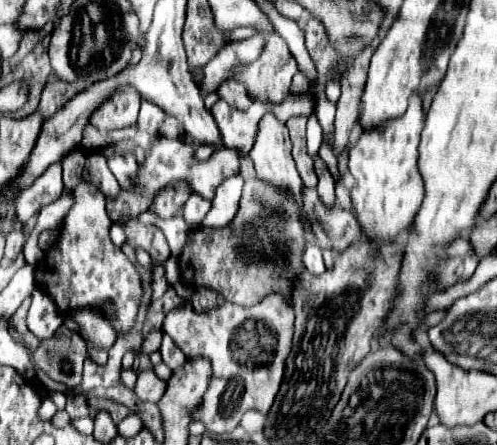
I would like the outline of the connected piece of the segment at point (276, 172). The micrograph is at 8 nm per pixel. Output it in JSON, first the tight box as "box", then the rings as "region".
{"box":[250,111,302,207],"region":[[[266,111],[266,115],[260,119],[260,127],[258,127],[258,133],[256,133],[256,143],[250,151],[250,159],[254,161],[254,167],[256,167],[256,177],[264,179],[264,181],[270,181],[278,187],[284,187],[288,189],[296,203],[302,207],[302,179],[296,171],[296,165],[294,165],[294,159],[290,155],[290,137],[288,137],[288,129],[284,123],[280,123],[276,119],[276,115],[272,111]]]}

